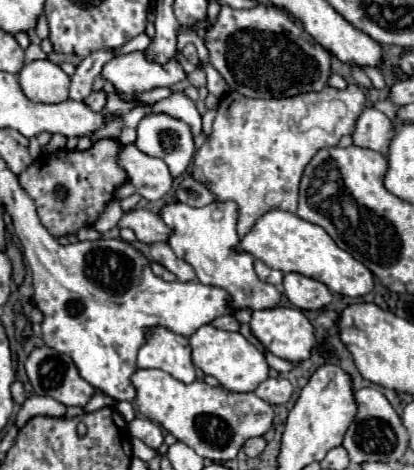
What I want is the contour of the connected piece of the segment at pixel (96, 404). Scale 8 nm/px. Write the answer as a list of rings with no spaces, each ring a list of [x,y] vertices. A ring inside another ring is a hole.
[[[96,393],[96,395],[86,403],[84,411],[90,413],[90,411],[98,411],[98,409],[102,409],[102,407],[112,407],[112,405],[116,405],[116,401],[114,401],[112,397],[108,397],[108,395],[104,395],[104,393]]]

